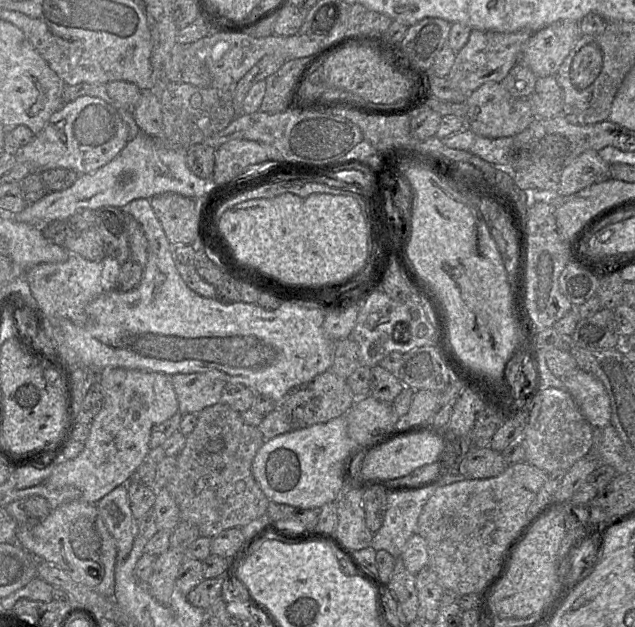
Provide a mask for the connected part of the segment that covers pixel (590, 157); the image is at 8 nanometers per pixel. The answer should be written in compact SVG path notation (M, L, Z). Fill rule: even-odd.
M588 150L562 169L557 196L569 196L610 178L610 164L597 151Z

